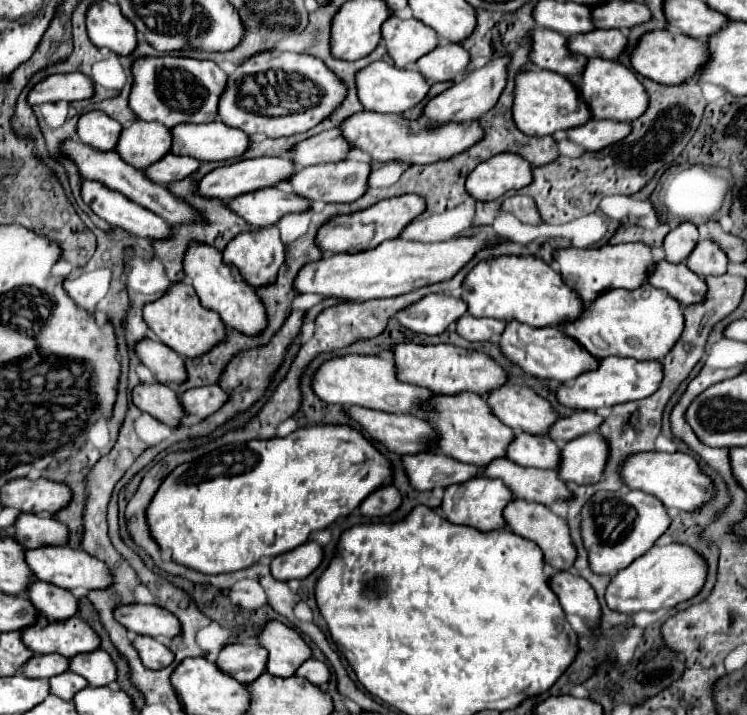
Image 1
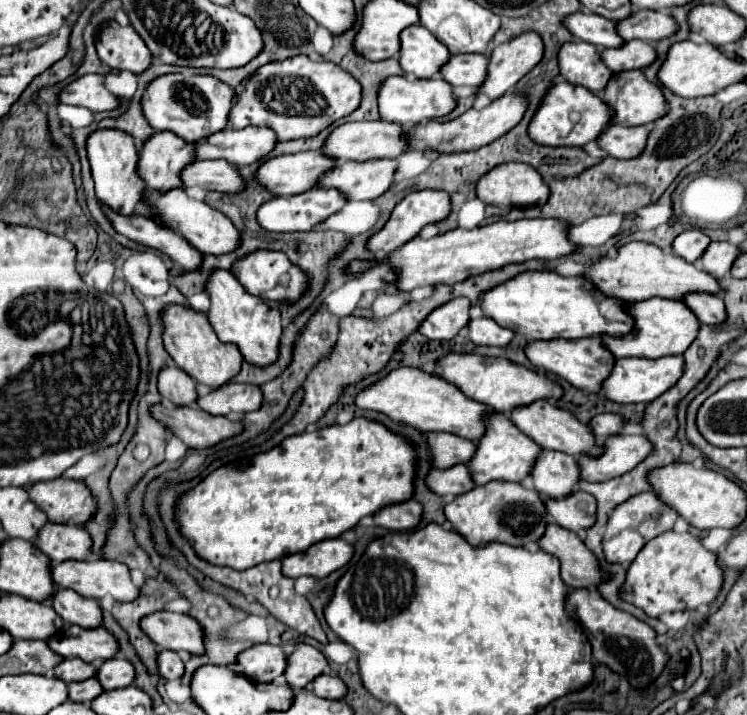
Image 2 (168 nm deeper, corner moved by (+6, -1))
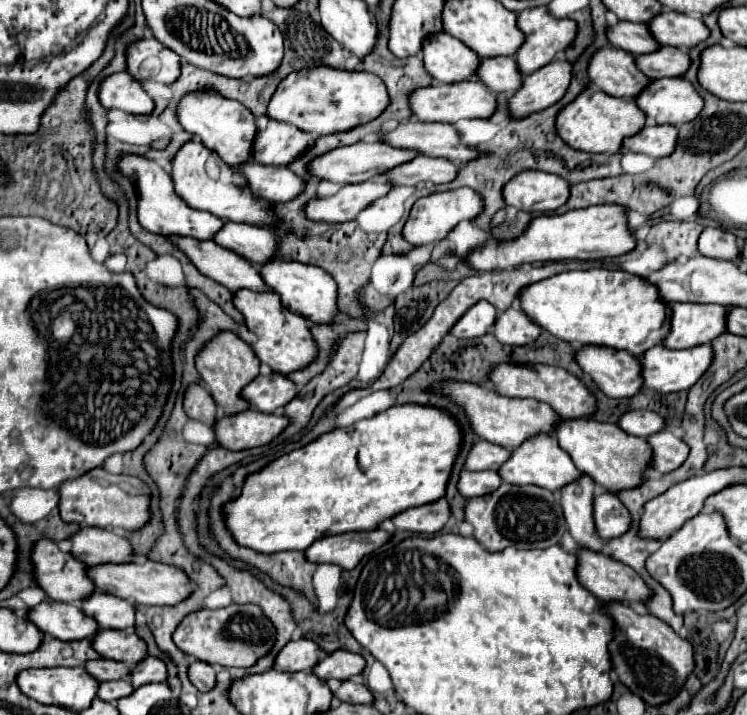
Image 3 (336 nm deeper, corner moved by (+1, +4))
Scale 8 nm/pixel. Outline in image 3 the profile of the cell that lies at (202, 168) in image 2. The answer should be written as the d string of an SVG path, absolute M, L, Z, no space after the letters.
M248 162L236 170L248 178L254 196L266 198L270 202L290 202L298 198L306 188L306 180L288 168Z

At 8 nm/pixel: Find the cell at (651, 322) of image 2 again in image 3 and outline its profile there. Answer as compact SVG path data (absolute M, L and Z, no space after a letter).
M672 304L672 330L664 340L668 348L692 348L708 344L726 332L728 308L720 304Z

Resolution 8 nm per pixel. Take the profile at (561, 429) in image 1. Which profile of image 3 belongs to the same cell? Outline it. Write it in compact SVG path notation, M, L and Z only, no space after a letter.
M648 410L626 412L618 424L624 432L628 432L632 436L640 436L640 438L648 438L666 428L666 420L660 414L648 412Z

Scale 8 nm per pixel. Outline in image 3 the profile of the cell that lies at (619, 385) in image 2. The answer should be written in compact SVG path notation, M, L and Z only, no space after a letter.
M702 344L702 346L694 346L688 350L670 350L666 346L654 346L652 350L648 350L640 362L642 362L642 370L644 370L644 388L650 390L660 390L664 394L668 392L682 392L682 390L690 390L690 386L694 386L702 374L710 368L714 358L714 350L710 344Z

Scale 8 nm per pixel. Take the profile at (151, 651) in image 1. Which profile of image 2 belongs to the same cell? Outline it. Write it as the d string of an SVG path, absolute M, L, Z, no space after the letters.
M163 649L157 653L157 669L159 669L159 675L165 677L167 681L179 679L183 675L183 661L175 651Z

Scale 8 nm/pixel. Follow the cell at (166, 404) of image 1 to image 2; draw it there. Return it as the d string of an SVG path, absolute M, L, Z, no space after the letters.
M155 403L149 407L149 411L153 419L163 423L175 437L193 449L211 447L241 431L239 421L215 417L197 407L167 407L163 403Z

